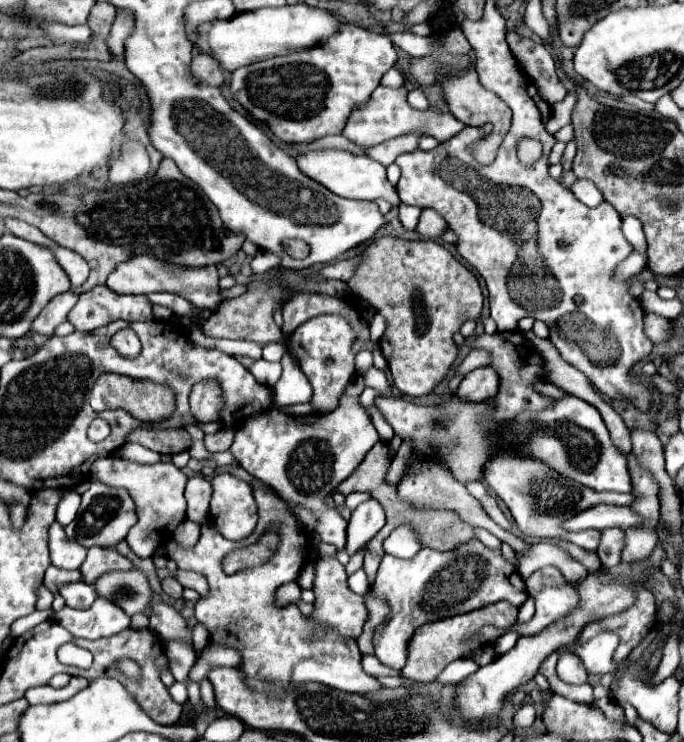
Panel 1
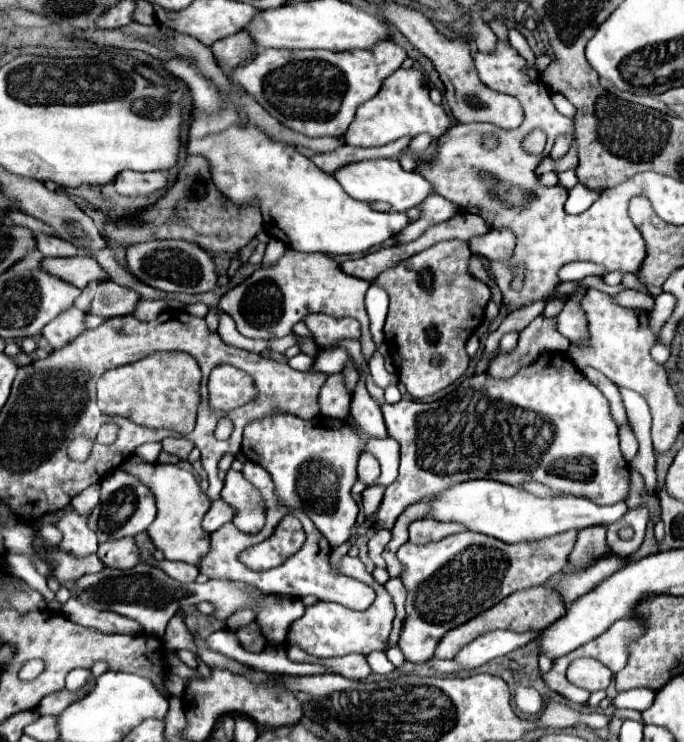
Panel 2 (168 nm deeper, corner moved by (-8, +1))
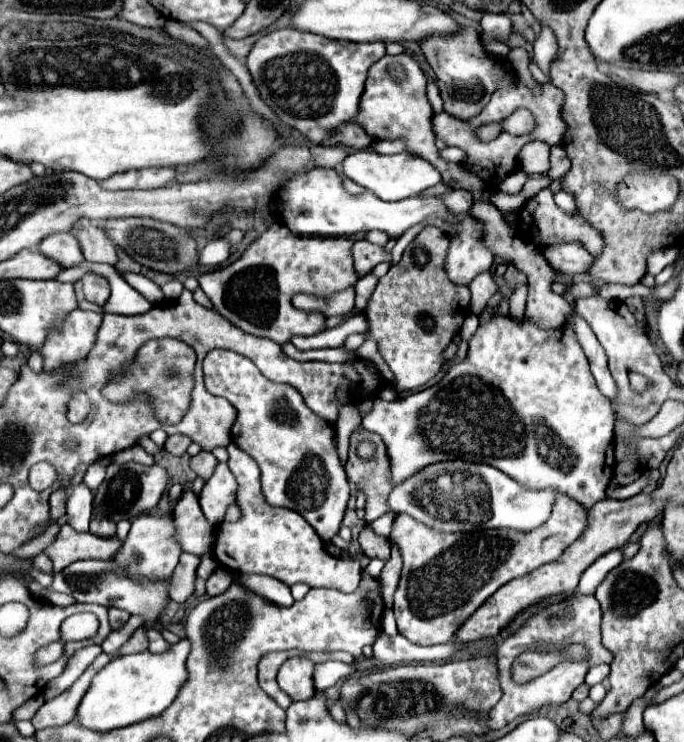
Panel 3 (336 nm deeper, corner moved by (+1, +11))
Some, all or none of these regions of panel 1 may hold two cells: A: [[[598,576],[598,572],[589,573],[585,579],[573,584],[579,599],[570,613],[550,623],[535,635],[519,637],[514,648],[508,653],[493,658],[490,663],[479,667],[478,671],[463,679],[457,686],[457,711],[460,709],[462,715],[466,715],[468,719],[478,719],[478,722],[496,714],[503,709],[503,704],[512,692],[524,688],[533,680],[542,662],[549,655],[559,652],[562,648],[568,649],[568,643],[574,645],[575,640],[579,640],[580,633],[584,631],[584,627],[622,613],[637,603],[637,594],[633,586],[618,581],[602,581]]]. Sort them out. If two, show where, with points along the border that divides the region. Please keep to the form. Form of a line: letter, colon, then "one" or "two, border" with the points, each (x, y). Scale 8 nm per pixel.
A: one

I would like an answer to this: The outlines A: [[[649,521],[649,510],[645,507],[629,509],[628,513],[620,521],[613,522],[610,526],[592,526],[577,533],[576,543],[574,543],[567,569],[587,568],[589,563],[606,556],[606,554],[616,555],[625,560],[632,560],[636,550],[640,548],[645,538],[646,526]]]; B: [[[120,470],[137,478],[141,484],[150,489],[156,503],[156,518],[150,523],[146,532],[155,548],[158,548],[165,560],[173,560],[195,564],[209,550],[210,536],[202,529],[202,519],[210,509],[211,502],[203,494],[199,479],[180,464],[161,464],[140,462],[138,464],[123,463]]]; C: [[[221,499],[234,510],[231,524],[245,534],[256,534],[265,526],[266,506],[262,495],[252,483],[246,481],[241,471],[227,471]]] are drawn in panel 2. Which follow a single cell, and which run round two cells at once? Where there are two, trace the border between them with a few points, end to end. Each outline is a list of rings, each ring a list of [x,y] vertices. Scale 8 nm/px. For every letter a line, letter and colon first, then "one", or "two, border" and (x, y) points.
A: two, border (607, 526), (605, 542), (609, 553)
B: one
C: one

